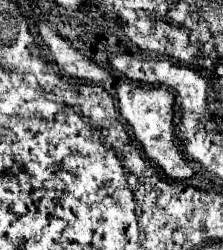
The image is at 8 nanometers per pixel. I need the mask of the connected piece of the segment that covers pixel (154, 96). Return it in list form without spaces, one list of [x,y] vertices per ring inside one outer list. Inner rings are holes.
[[[121,81],[117,85],[117,99],[119,99],[119,111],[125,117],[125,121],[133,127],[137,139],[145,149],[145,155],[153,159],[171,179],[191,177],[195,171],[177,149],[175,137],[173,137],[173,101],[175,101],[173,93],[169,89],[159,89],[159,87],[143,89],[131,81]]]

